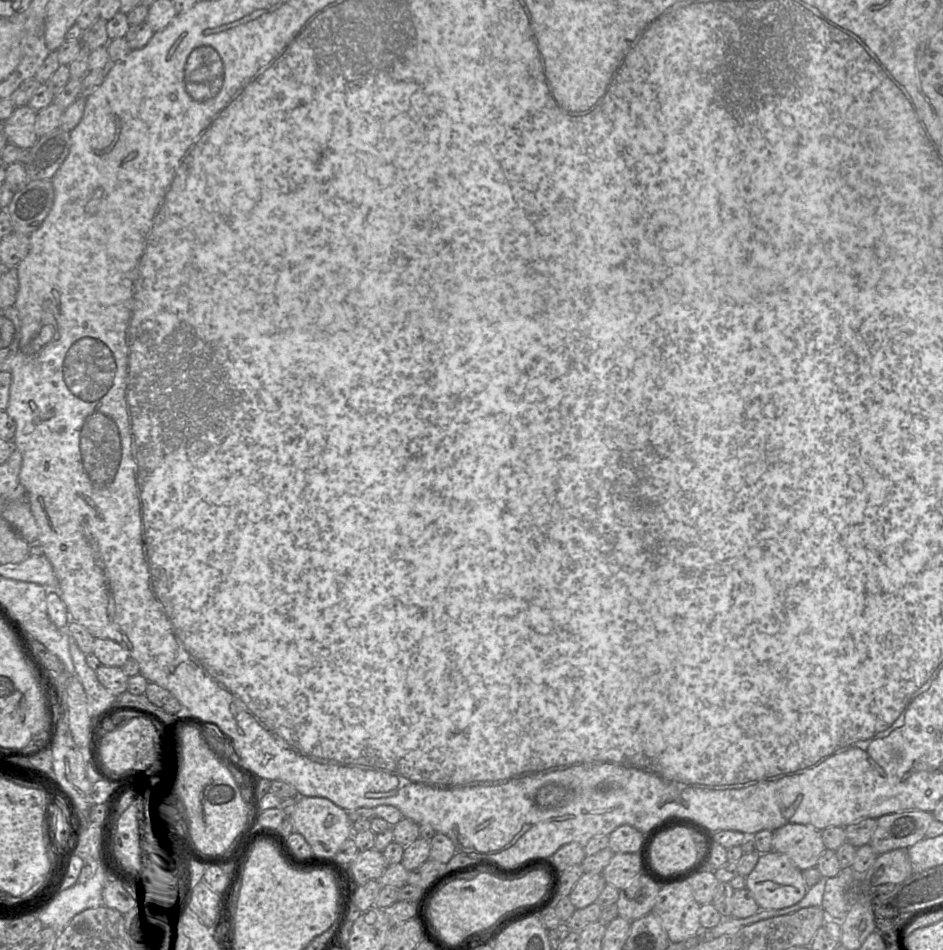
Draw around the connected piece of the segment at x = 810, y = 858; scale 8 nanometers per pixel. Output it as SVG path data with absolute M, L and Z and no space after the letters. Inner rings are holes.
M786 824L773 831L772 850L792 861L800 870L816 867L825 850L821 831L803 824Z

